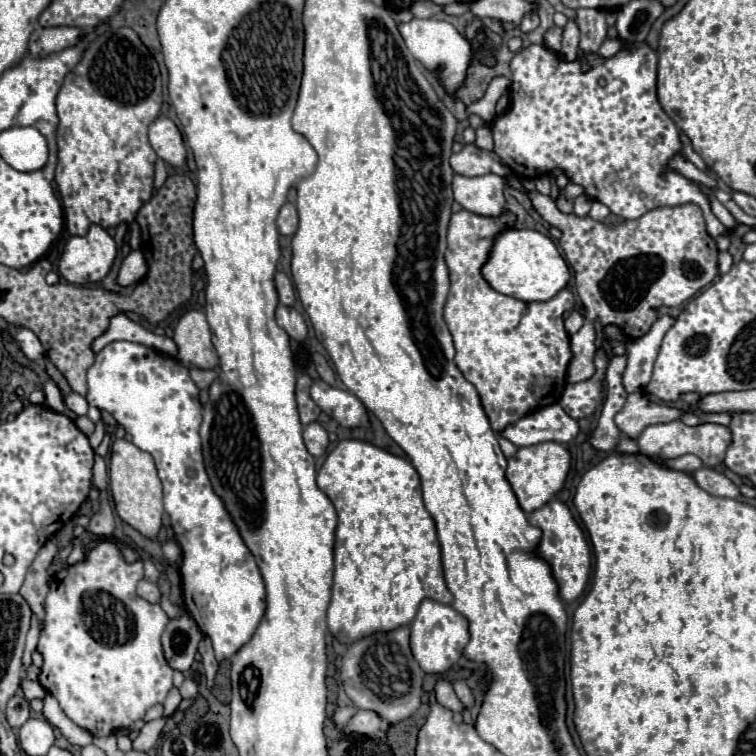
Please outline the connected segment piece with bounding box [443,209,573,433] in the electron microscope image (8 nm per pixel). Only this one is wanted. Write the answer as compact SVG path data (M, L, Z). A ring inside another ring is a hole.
M461 209L451 215L445 253L451 289L443 317L457 349L455 363L479 391L481 405L495 433L505 431L507 425L535 409L557 403L573 359L569 333L563 325L563 313L573 309L573 293L569 289L563 289L551 301L523 303L497 293L481 275L493 241L503 231L513 229L515 221L517 217L511 211L503 211L497 217L483 217ZM555 389L557 397L551 397Z

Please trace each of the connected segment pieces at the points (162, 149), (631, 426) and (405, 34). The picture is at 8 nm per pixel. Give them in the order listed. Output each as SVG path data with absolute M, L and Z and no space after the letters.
M159 115L149 125L149 143L151 143L153 151L157 153L157 157L163 159L167 165L177 167L177 165L185 163L187 151L185 151L181 131L169 117Z
M631 393L625 407L615 415L615 423L627 437L637 439L645 427L677 421L685 413L683 409L651 401L645 393Z
M413 19L409 23L399 23L397 25L409 53L421 61L427 69L437 69L439 71L439 79L441 85L447 89L447 93L453 93L463 77L465 77L465 69L467 63L471 59L471 45L467 39L463 39L453 25L445 23L445 21L435 21L435 19Z

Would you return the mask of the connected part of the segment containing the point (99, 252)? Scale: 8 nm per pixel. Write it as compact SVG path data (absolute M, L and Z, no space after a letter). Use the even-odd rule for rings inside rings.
M91 225L85 237L69 237L59 259L59 273L73 285L99 283L117 255L113 237L99 225Z

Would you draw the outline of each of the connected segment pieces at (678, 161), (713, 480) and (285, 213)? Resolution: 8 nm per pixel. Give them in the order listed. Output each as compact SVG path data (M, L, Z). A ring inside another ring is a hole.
M677 153L677 155L671 157L671 161L669 161L669 169L681 173L683 177L687 177L687 179L691 179L691 181L699 181L699 183L707 185L709 189L715 189L715 181L713 181L707 173L699 171L699 169L697 169L687 157L683 157L681 153Z
M701 467L701 469L697 469L697 471L691 473L691 475L693 475L695 483L697 483L703 491L707 491L707 493L711 493L711 495L715 495L715 497L731 497L731 499L739 497L739 487L733 485L733 483L731 483L723 473L719 473L717 469Z
M285 203L279 211L279 217L277 217L277 227L279 227L279 233L281 235L293 235L297 231L297 225L299 225L299 213L297 213L297 207L293 203Z

